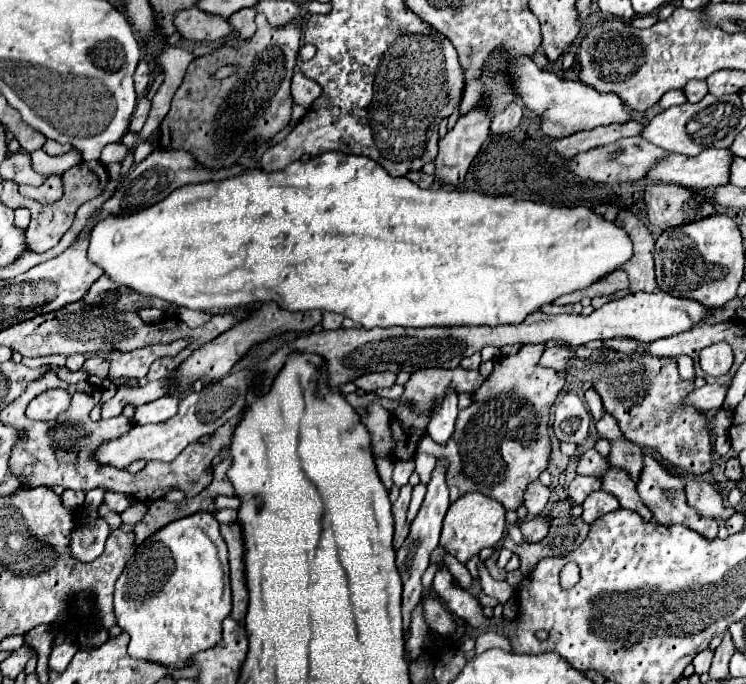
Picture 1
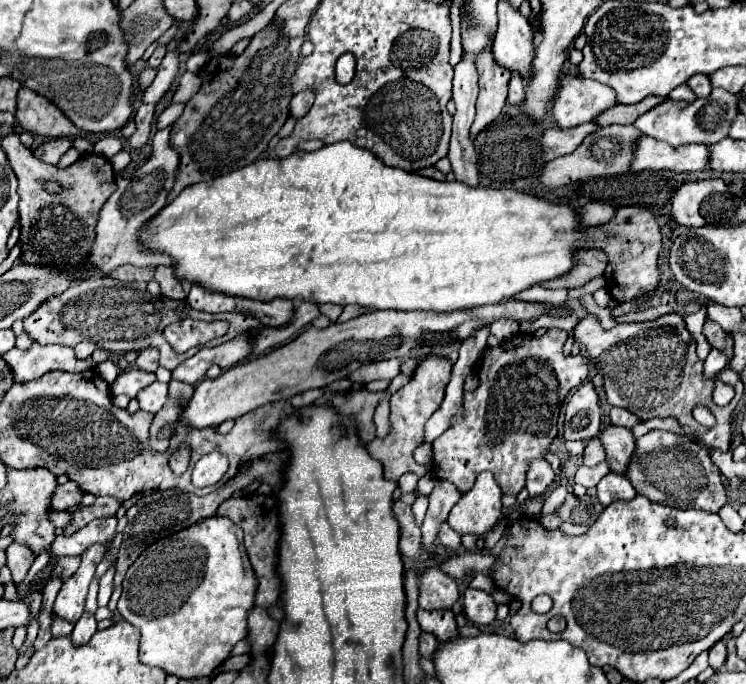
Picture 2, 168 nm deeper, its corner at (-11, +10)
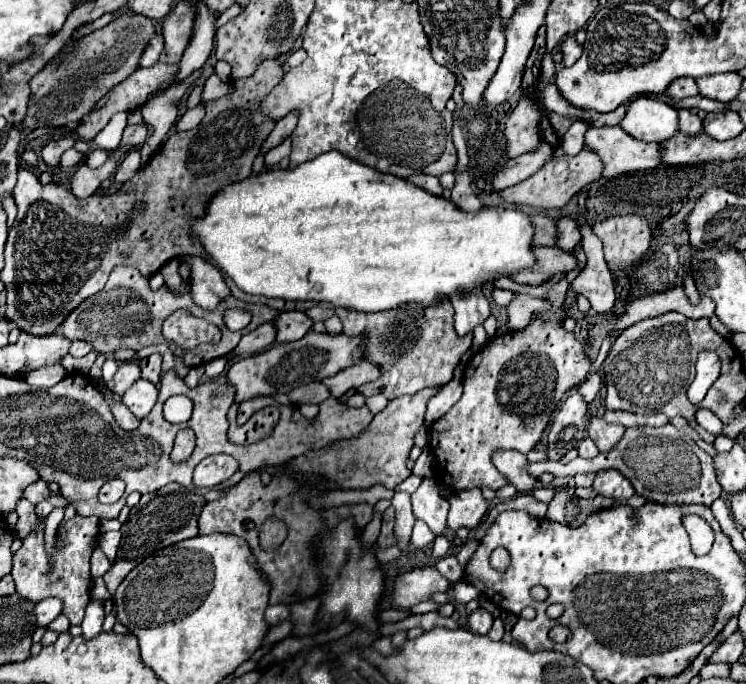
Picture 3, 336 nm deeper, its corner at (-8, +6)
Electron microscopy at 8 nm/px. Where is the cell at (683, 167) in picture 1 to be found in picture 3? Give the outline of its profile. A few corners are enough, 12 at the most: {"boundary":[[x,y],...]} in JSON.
{"boundary":[[619,126],[589,128],[585,144],[603,178],[661,164],[659,146]]}

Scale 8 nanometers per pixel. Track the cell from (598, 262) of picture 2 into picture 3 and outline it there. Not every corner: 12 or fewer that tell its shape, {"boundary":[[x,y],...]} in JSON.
{"boundary":[[533,246],[537,264],[509,272],[519,284],[541,286],[577,268],[573,254]]}

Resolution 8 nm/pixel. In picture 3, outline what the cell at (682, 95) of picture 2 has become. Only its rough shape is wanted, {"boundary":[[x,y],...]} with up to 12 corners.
{"boundary":[[679,110],[679,132],[687,136],[701,134],[699,116]]}

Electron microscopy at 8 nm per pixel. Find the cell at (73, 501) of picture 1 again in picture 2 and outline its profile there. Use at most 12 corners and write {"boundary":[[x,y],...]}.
{"boundary":[[76,482],[56,488],[52,510],[80,504],[84,490]]}

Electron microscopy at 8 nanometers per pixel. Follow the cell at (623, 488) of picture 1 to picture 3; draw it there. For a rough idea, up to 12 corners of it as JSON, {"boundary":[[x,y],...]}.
{"boundary":[[591,416],[587,432],[601,452],[613,448],[625,426]]}

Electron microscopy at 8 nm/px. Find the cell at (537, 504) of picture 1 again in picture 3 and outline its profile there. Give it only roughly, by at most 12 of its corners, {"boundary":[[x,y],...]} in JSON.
{"boundary":[[495,450],[493,464],[525,494],[537,484],[525,470],[525,454]]}

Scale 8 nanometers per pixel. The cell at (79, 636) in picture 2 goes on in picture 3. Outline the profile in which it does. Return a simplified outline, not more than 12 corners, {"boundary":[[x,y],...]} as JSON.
{"boundary":[[91,600],[81,624],[85,638],[101,632],[105,600]]}

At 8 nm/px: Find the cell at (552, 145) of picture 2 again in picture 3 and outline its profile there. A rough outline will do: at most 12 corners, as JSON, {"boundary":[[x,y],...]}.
{"boundary":[[543,142],[535,152],[507,160],[493,174],[499,192],[535,174],[555,150]]}

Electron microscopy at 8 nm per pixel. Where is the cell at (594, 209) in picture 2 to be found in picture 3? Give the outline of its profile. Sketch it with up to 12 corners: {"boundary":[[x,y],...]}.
{"boundary":[[569,216],[557,222],[557,248],[573,252],[581,242],[577,222]]}

